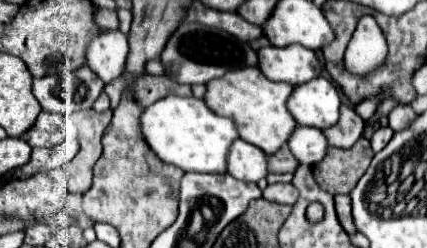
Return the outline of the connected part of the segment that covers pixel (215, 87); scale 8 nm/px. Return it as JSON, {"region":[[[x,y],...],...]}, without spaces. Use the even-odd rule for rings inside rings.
{"region":[[[243,68],[225,74],[225,78],[209,82],[205,102],[215,114],[235,118],[239,136],[245,142],[259,146],[265,154],[271,156],[289,142],[293,130],[297,128],[295,118],[287,110],[287,100],[291,96],[291,90],[293,86],[289,86],[287,82],[273,82],[265,78],[265,74],[261,74],[259,68]]]}

